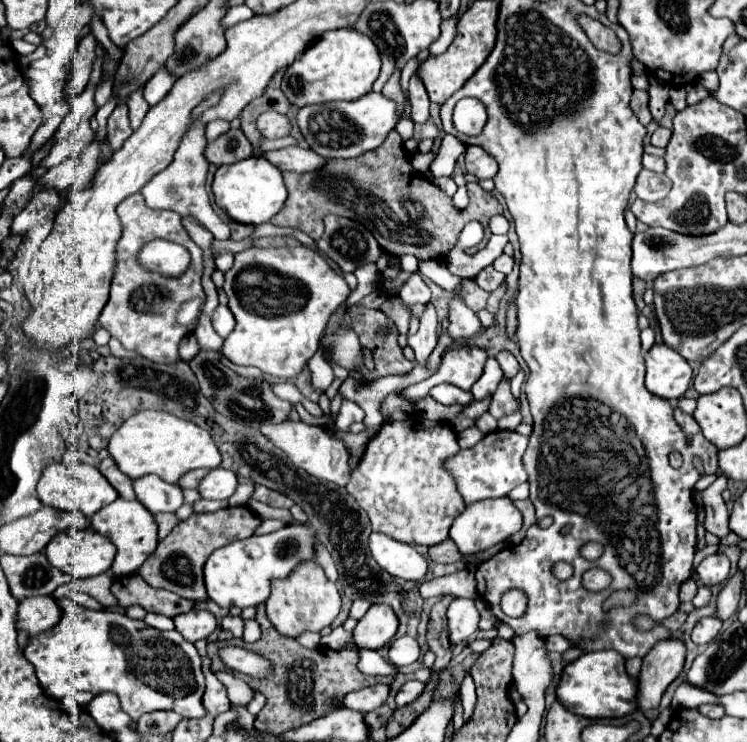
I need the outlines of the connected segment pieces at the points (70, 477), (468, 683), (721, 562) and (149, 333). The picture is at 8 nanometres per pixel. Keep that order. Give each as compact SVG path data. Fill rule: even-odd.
M51 463L45 467L39 483L37 493L43 505L65 509L65 511L79 511L85 517L95 515L101 507L113 503L119 493L113 489L111 483L107 483L105 475L95 467L87 463Z
M465 675L463 683L461 683L461 701L463 701L463 721L467 723L471 719L471 713L475 709L475 685L473 685L473 679L469 675Z
M721 553L705 557L701 561L701 565L697 567L697 577L707 587L727 581L727 577L729 577L729 559L725 555L721 555Z
M141 193L129 195L125 201L121 201L117 213L123 223L123 237L117 245L117 265L111 283L111 297L105 309L101 311L99 325L107 329L111 337L119 339L127 351L133 351L153 363L177 363L179 341L191 333L191 327L183 327L175 321L179 307L195 297L205 299L205 291L201 285L201 275L203 275L201 249L193 243L177 213L149 209ZM153 239L167 239L179 243L191 253L191 265L181 277L163 277L137 263L141 247Z

